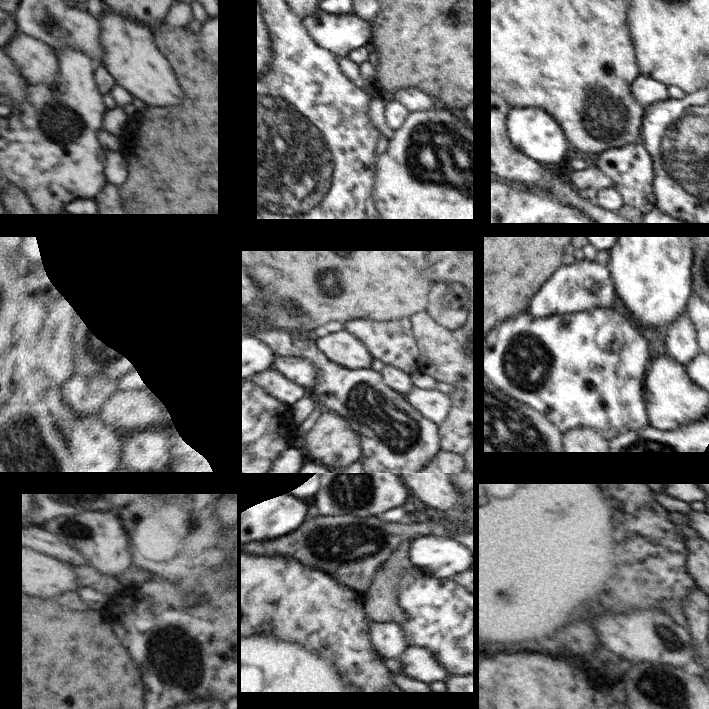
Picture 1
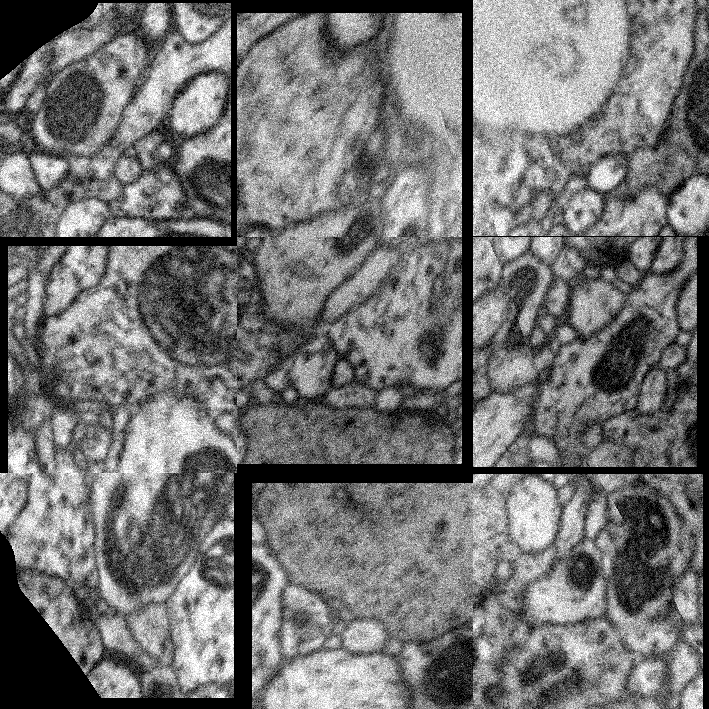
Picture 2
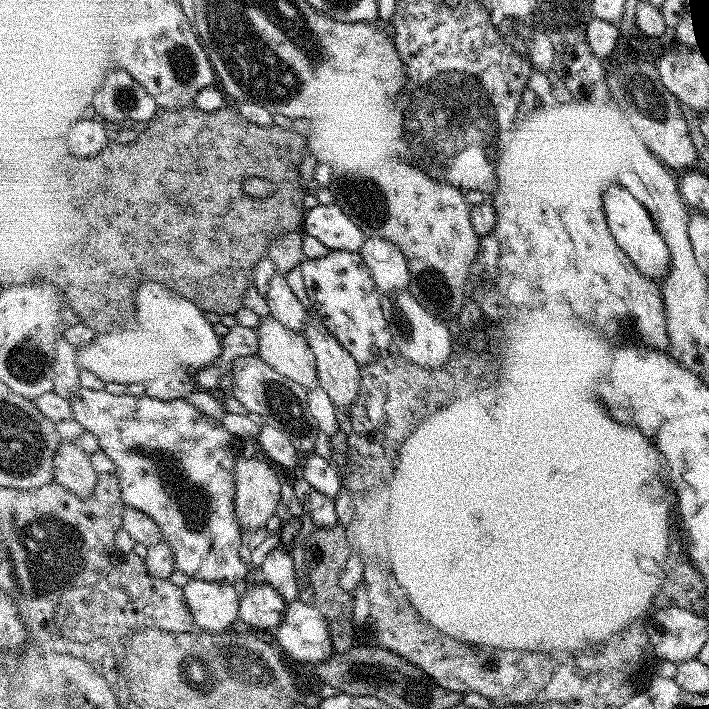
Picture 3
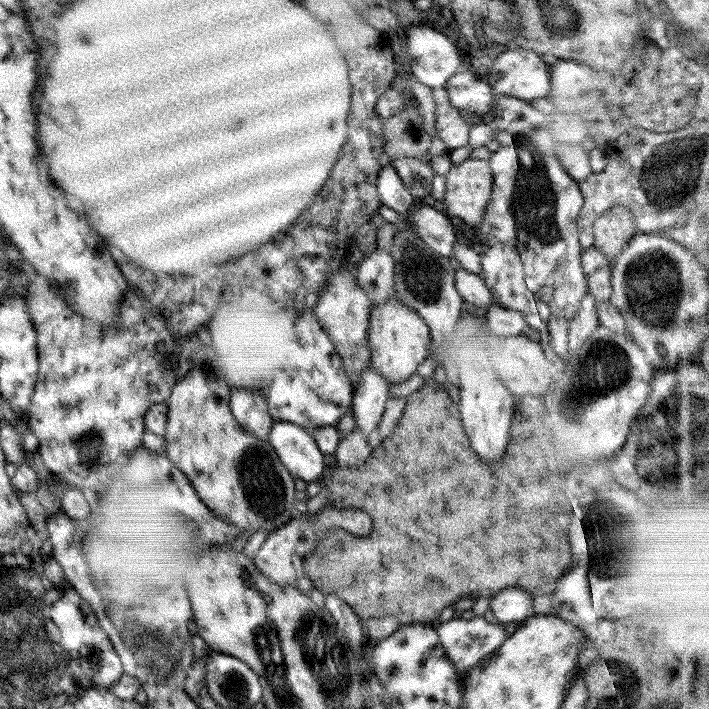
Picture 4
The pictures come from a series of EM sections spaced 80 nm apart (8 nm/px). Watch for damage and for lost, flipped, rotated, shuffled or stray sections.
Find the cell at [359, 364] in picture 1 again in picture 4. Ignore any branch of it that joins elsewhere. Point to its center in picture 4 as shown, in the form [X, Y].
[517, 74]

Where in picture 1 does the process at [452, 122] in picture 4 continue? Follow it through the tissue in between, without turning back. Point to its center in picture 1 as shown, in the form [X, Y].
[283, 389]

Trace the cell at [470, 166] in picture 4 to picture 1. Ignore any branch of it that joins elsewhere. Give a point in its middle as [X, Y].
[331, 440]

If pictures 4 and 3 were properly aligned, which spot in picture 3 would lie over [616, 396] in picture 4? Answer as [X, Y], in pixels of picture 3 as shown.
[13, 335]

